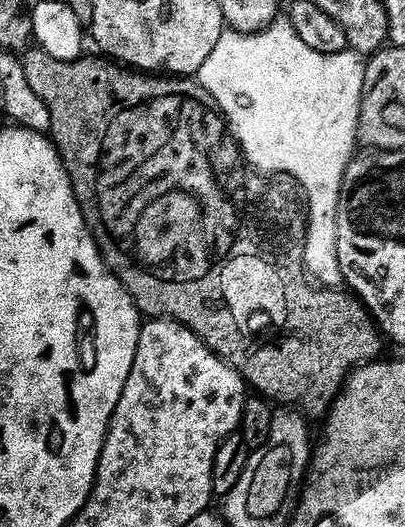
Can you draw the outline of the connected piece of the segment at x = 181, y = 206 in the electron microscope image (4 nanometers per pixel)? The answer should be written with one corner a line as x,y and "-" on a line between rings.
30,46
26,53
21,53
20,59
24,78
28,78
28,86
32,86
44,106
48,106
51,127
48,135
54,141
54,148
68,174
76,202
84,209
86,224
98,244
102,261
126,287
126,292
133,298
134,305
143,317
168,316
171,320
179,320
205,340
207,346
220,359
231,364
257,395
271,402
279,400
282,403
279,405
282,406
293,406
310,418
325,417
347,376
359,364
379,359
381,352
378,351
381,350
384,340
373,316
353,292
339,290
334,286
315,286
303,268
302,247
306,241
308,219
305,192
291,176
263,174
247,165
238,141
234,139
222,113
218,111
218,103
197,79
159,78
142,70
123,66
113,59
98,56
83,54
76,60
57,60
42,48

